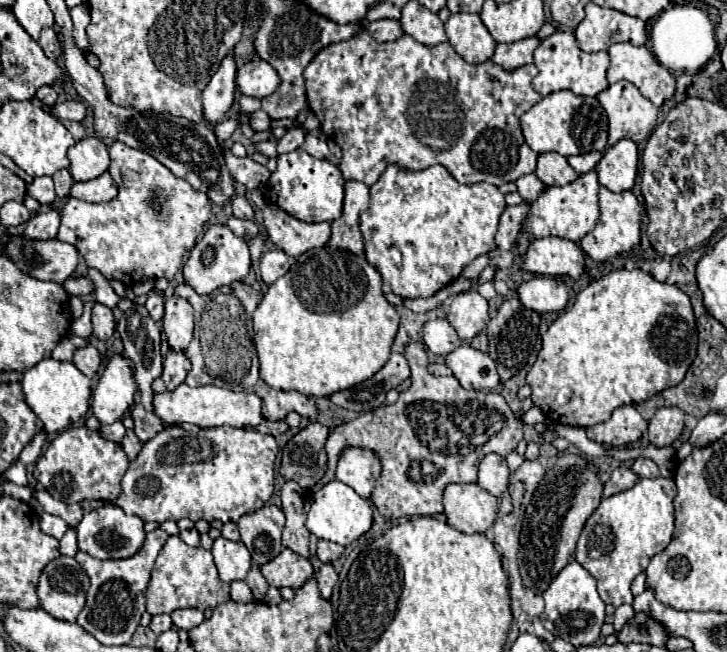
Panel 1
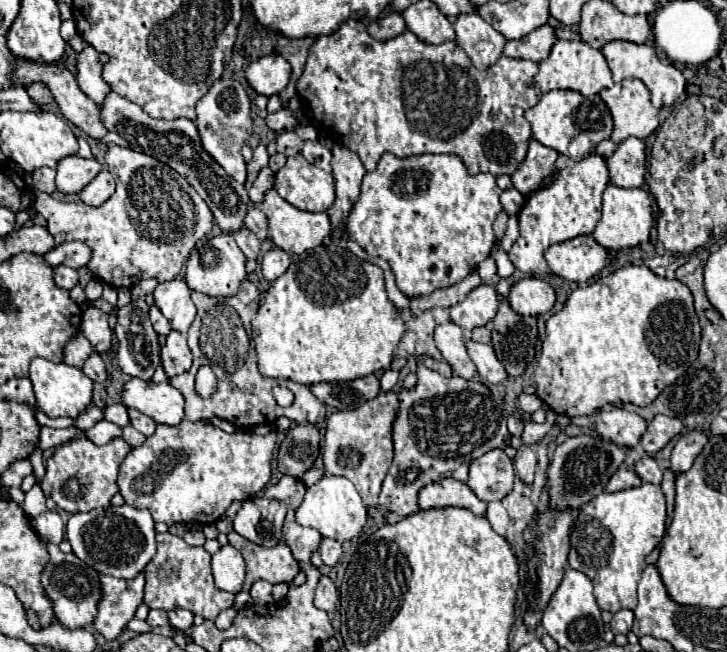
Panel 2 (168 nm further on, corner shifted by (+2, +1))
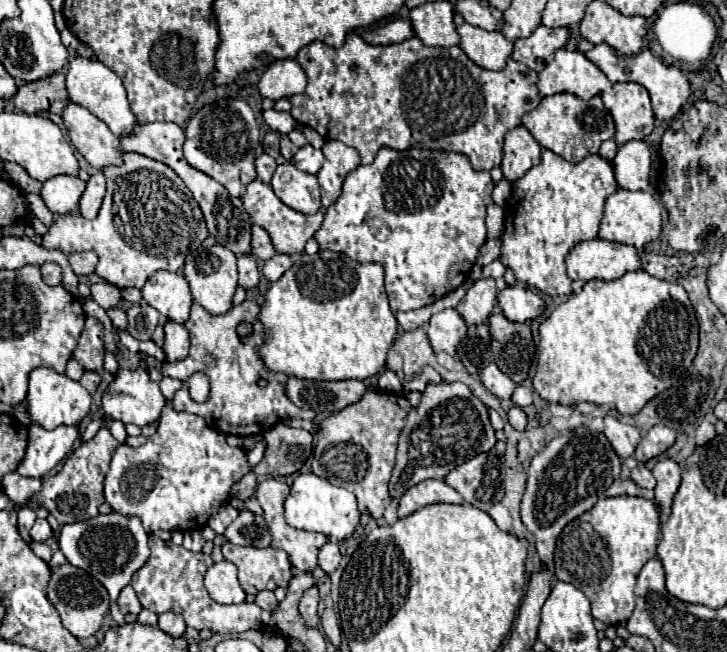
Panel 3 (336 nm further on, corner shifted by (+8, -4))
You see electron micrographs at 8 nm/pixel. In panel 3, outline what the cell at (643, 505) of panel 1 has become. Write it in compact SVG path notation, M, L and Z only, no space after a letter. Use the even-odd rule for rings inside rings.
M605 497L599 499L593 509L567 523L559 535L555 549L555 575L559 581L573 583L591 601L591 615L607 625L625 625L635 609L635 579L641 567L655 555L659 537L659 511L653 501L645 497ZM589 525L591 531L583 531Z

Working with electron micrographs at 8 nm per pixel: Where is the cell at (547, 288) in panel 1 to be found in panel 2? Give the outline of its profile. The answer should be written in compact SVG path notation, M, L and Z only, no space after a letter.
M523 278L519 280L509 296L511 308L521 316L539 316L553 308L555 304L555 290L541 278Z

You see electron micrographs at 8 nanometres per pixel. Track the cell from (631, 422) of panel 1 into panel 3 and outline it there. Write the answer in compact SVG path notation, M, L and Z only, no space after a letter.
M605 417L605 429L603 435L607 437L607 441L611 443L611 447L615 449L615 453L621 459L627 459L635 453L637 443L641 441L641 431L635 429L633 425L625 425L615 417Z

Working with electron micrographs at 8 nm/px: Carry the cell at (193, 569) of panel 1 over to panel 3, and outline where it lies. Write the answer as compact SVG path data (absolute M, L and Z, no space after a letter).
M149 535L151 557L149 561L133 575L131 587L135 589L141 605L151 609L153 613L173 611L183 615L187 627L197 631L211 629L213 633L231 633L231 631L247 631L247 629L261 629L265 627L267 613L259 609L255 603L239 603L239 605L219 605L215 603L207 589L203 587L203 577L207 569L213 565L211 557L205 553L191 553L181 545L173 545L171 541L163 541L155 535Z

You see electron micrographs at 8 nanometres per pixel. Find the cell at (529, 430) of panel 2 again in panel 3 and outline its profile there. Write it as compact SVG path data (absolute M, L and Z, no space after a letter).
M511 407L509 413L507 413L507 417L509 417L509 423L511 423L517 431L525 431L525 429L527 429L527 415L525 415L519 407Z

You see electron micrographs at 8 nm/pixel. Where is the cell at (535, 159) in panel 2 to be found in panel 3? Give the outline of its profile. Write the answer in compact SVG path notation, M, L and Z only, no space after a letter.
M523 125L517 129L511 129L505 135L503 151L505 151L505 157L501 163L501 171L511 185L515 185L515 181L523 177L523 173L539 165L541 161L541 147Z

